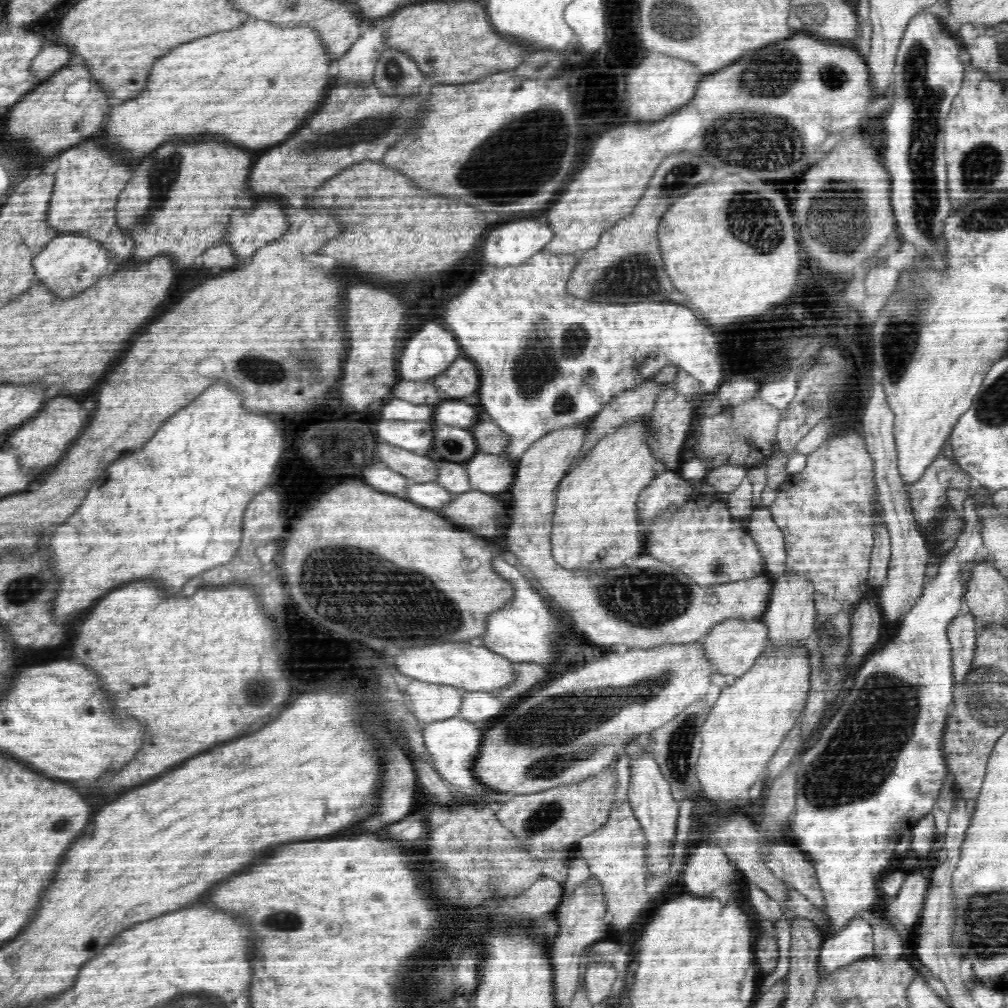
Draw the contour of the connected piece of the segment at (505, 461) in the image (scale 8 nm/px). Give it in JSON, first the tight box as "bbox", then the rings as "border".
{"bbox":[464,451,518,493],"border":[[[482,451],[464,463],[472,490],[483,493],[510,491],[518,466],[508,459],[508,455],[490,454]]]}

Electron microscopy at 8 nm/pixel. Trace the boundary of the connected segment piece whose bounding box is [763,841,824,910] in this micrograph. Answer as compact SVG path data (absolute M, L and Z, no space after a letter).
M784 844L773 848L768 846L764 852L764 864L776 878L803 894L814 908L823 910L824 895L813 864L810 864L794 846Z

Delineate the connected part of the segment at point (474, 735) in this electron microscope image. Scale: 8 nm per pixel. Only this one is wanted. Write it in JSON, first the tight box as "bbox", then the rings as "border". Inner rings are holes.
{"bbox":[423,715,491,795],"border":[[[459,715],[450,719],[436,721],[426,724],[423,728],[424,742],[426,749],[434,760],[434,768],[440,772],[440,777],[452,783],[456,790],[466,795],[484,795],[484,792],[491,792],[488,785],[484,785],[480,779],[473,776],[473,767],[481,756],[481,745],[484,744],[484,730],[478,728],[474,721],[462,719]]]}

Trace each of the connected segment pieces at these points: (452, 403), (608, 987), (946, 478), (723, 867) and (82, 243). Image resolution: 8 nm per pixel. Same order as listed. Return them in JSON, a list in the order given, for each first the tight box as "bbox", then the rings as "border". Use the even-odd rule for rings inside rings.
[{"bbox":[434,398,484,428],"border":[[[450,398],[436,406],[434,424],[450,424],[460,428],[468,428],[478,422],[478,418],[484,417],[479,406],[470,406],[462,402],[461,398]]]},{"bbox":[585,961,619,1003],"border":[[[592,961],[585,972],[585,988],[590,1003],[604,1002],[612,992],[612,984],[619,976],[613,964],[606,961]]]},{"bbox":[906,454,975,545],"border":[[[940,454],[940,456],[932,462],[931,467],[927,469],[927,472],[924,472],[924,476],[922,476],[918,482],[912,484],[912,486],[906,486],[908,487],[908,493],[910,493],[908,499],[910,499],[914,522],[916,523],[918,530],[920,530],[920,533],[925,536],[928,544],[933,545],[934,543],[932,534],[929,532],[931,522],[941,515],[941,512],[948,504],[946,497],[947,490],[949,488],[955,488],[958,491],[968,491],[973,483],[975,483],[975,481],[963,470],[956,459],[954,460],[953,458],[953,460],[950,460],[945,455]]]},{"bbox":[681,843,738,895],"border":[[[718,843],[696,846],[681,871],[686,890],[692,895],[714,893],[724,882],[732,884],[738,876],[734,864]]]},{"bbox":[33,233,114,299],"border":[[[78,233],[58,234],[33,260],[35,282],[44,284],[55,292],[56,296],[67,299],[68,296],[78,295],[96,284],[110,264],[114,264],[113,258],[108,253],[108,248],[100,244],[100,241]]]}]

